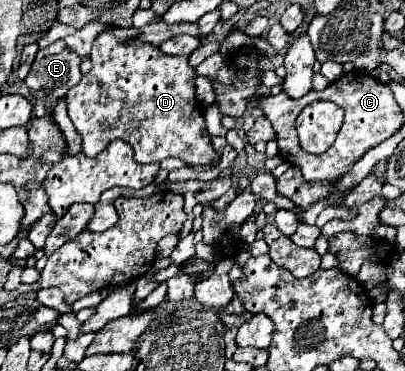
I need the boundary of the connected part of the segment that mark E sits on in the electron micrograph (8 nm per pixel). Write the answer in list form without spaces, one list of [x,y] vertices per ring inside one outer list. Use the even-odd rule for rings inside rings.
[[[54,42],[44,50],[38,50],[36,60],[26,76],[30,90],[42,90],[50,98],[62,98],[82,78],[80,56],[74,54],[64,42]]]

